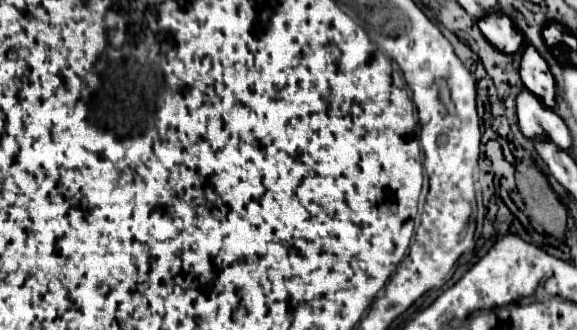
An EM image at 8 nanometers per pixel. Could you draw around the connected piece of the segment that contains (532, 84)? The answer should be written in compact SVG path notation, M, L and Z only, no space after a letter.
M527 45L521 55L521 79L545 107L555 107L555 79L545 59L531 45Z

